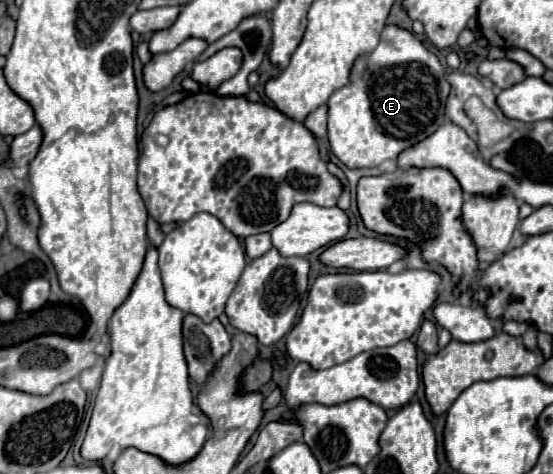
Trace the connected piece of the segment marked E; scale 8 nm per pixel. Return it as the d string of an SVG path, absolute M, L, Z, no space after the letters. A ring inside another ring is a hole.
M386 25L380 43L368 55L360 55L350 71L350 83L334 91L328 99L328 139L332 153L348 169L378 167L384 161L396 161L398 153L444 125L444 105L450 93L440 59L430 53L410 31L398 25Z

